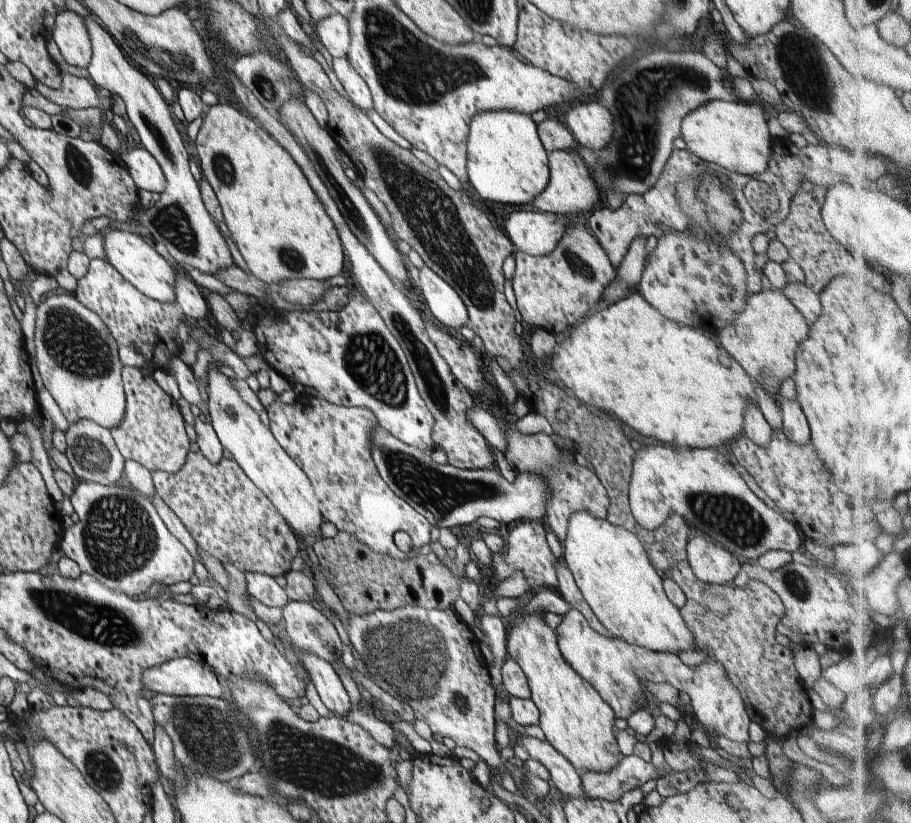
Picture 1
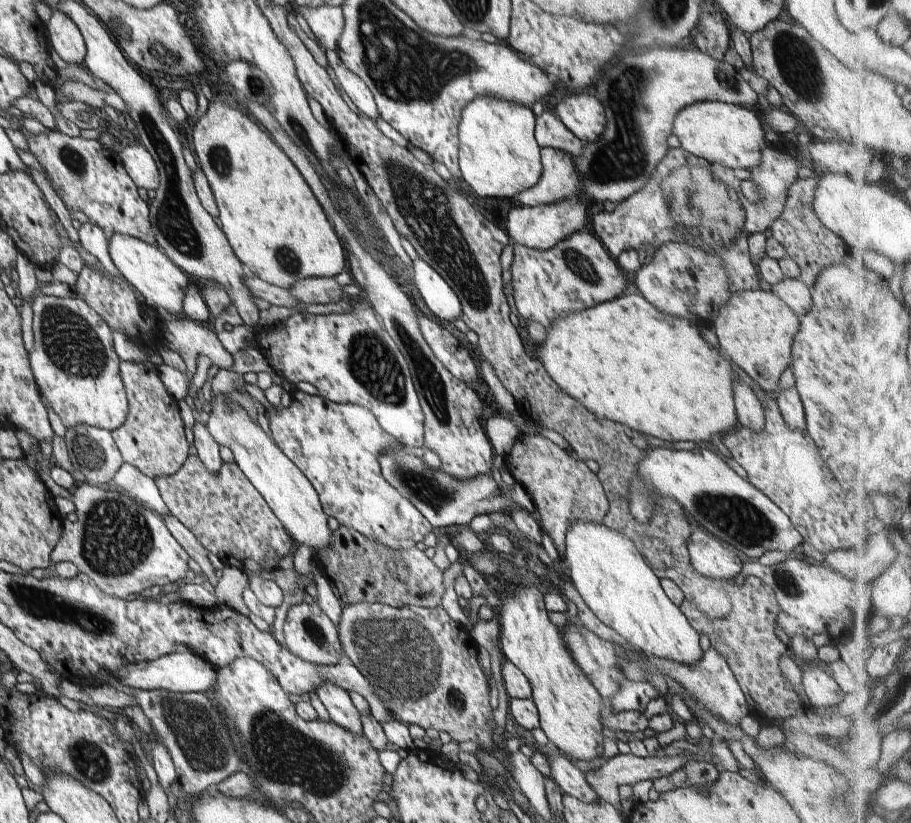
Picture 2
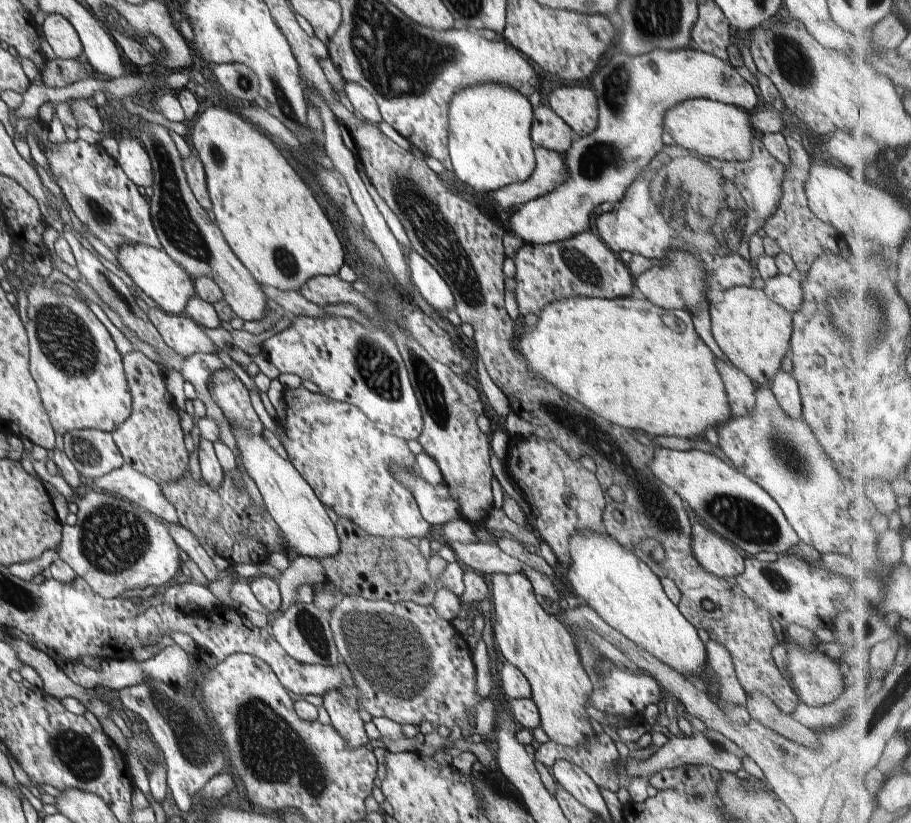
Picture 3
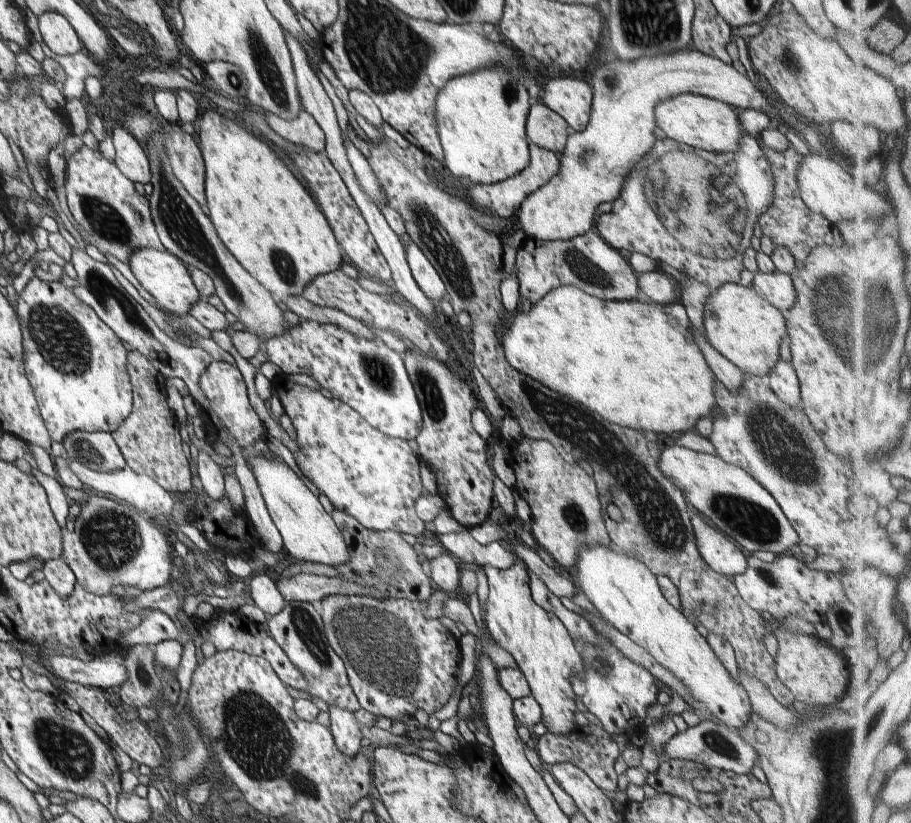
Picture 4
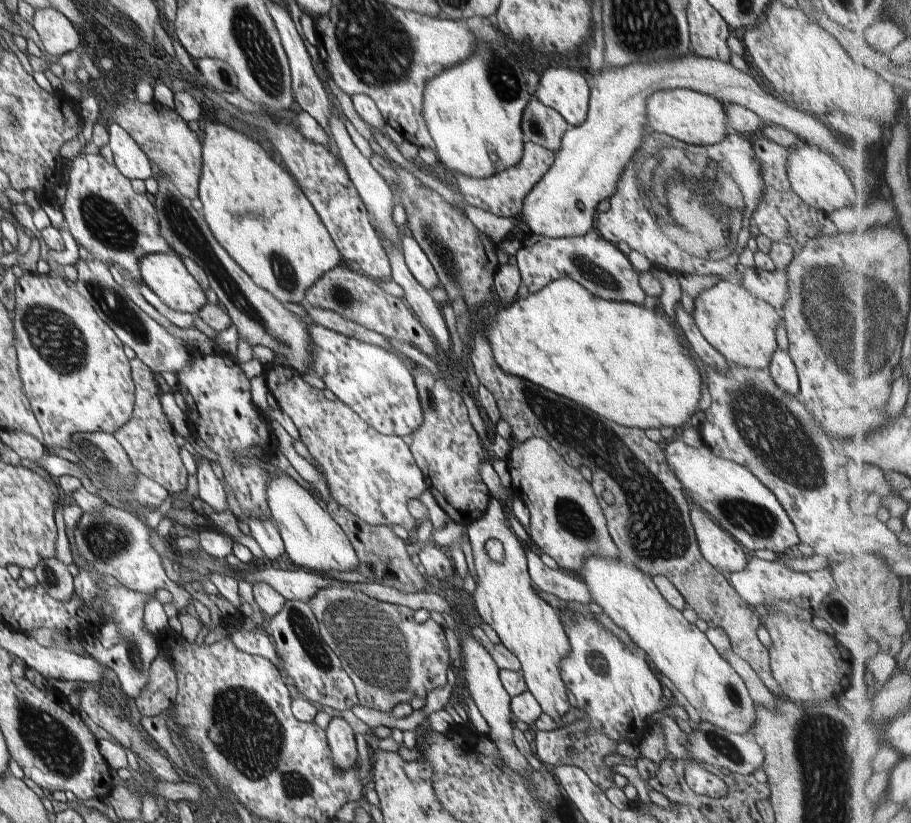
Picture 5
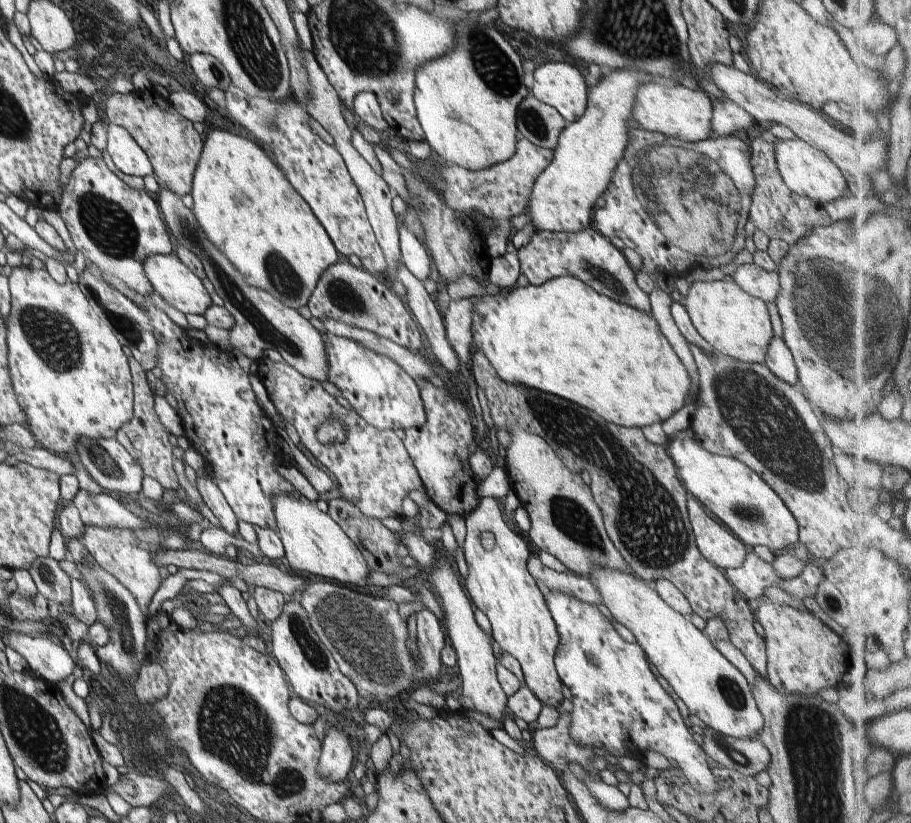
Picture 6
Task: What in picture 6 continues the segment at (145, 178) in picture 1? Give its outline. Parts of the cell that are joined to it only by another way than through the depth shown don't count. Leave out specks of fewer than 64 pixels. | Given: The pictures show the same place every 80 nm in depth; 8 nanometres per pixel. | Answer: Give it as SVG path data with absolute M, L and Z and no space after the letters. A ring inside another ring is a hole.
M107 124L107 148L108 154L113 158L118 170L124 174L136 176L148 176L153 173L153 168L148 155L140 148L140 145L132 138L132 135L120 125Z

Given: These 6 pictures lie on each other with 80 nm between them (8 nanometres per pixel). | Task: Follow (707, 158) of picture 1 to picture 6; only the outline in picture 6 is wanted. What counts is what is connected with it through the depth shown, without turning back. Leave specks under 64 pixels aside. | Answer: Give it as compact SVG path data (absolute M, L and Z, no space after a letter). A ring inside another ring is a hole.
M654 80L640 85L637 92L633 118L646 131L658 131L686 143L697 143L710 139L713 129L712 97L702 88L692 89L682 84Z

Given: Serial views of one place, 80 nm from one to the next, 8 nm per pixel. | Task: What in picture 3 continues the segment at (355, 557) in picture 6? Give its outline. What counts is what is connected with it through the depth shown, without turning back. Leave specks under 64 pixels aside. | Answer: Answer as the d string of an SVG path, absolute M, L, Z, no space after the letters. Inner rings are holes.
M231 426L236 444L239 448L239 466L252 482L258 487L263 498L265 509L272 515L282 532L286 547L296 552L296 555L311 556L312 558L337 555L340 541L335 524L328 517L326 507L316 496L312 487L294 468L290 459L282 458L262 434L255 435L242 427Z

